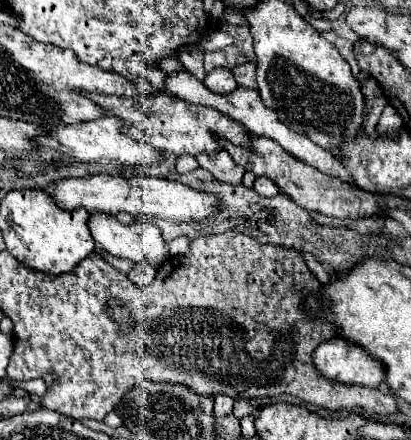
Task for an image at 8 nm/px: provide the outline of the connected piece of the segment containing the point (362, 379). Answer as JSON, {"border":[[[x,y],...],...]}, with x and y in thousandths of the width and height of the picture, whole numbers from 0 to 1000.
{"border":[[[839,768],[786,777],[762,805],[766,832],[805,864],[917,882],[937,864],[932,827]]]}

